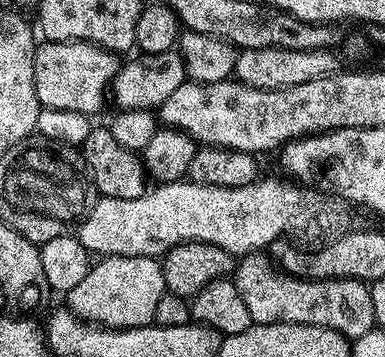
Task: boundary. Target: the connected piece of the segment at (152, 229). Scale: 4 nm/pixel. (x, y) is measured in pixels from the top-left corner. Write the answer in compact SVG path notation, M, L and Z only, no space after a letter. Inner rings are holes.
M182 178L169 184L157 184L154 192L152 189L139 198L101 196L98 204L84 213L81 229L76 229L75 235L89 253L101 258L157 258L186 240L214 244L230 256L240 258L267 247L284 232L290 232L297 240L317 240L320 236L332 237L346 231L344 200L285 180L258 178L247 186L211 186Z

